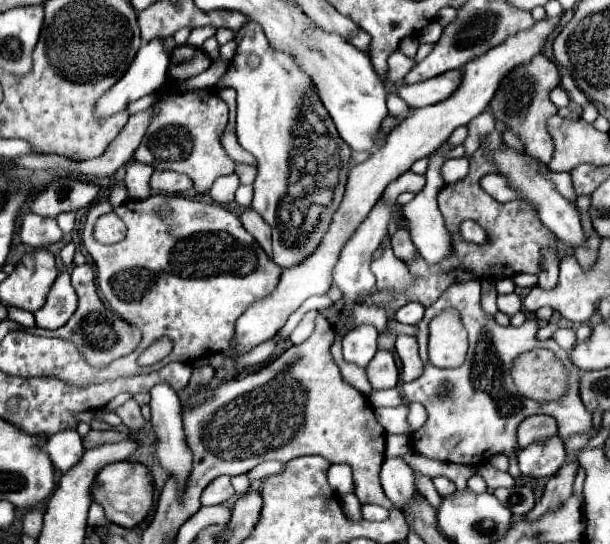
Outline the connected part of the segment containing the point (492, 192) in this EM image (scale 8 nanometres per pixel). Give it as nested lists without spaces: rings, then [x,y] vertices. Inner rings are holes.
[[[487,174],[481,180],[481,188],[485,188],[485,192],[489,196],[493,196],[497,202],[511,202],[511,200],[519,200],[521,194],[517,194],[517,190],[513,190],[507,182],[505,176],[501,174]]]

